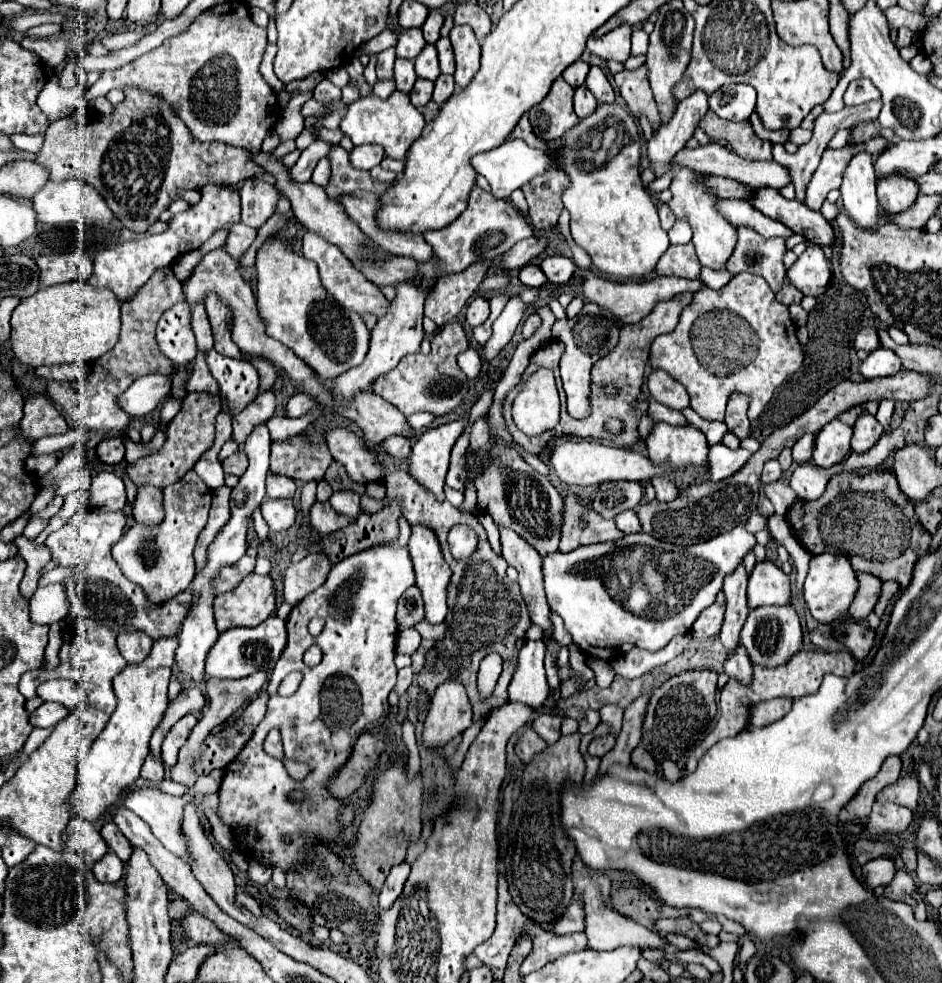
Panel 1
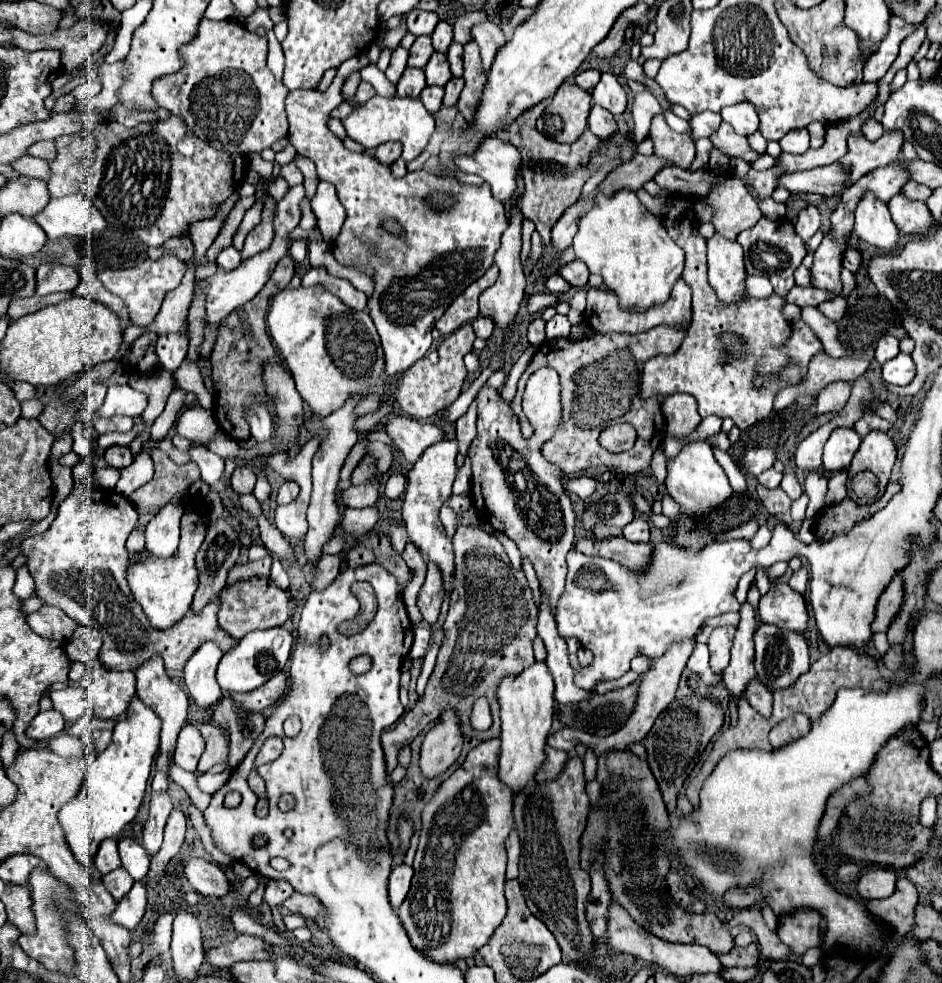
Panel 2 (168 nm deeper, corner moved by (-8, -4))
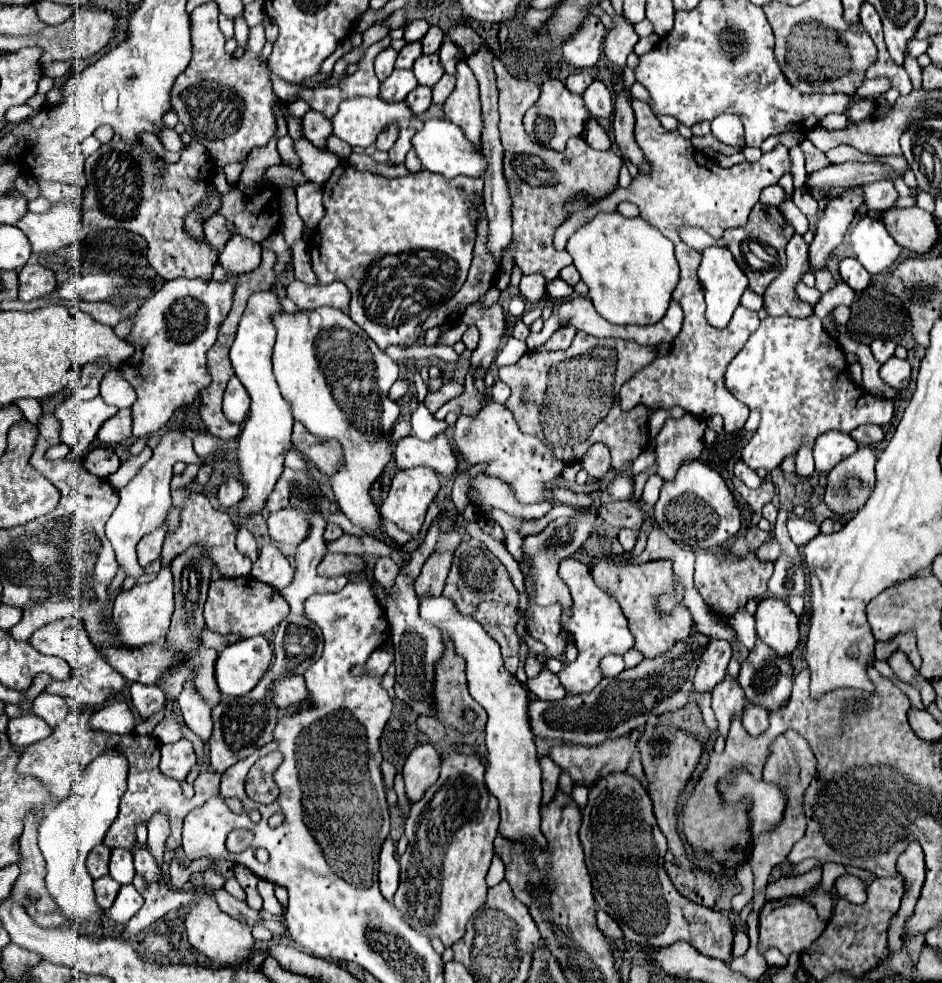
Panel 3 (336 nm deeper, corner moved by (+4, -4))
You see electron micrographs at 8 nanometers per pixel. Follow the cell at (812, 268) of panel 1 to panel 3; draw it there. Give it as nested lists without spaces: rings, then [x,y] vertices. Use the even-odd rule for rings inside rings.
[[[848,188],[842,196],[830,198],[826,210],[822,212],[816,228],[816,236],[810,244],[808,262],[814,272],[824,270],[828,266],[828,258],[836,246],[842,244],[842,238],[854,220],[858,208],[862,206],[862,196],[858,196],[858,188]]]

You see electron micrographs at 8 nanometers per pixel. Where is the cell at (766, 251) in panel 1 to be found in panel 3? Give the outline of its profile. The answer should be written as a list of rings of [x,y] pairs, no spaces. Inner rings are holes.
[[[758,202],[750,212],[748,224],[726,230],[722,240],[726,242],[736,264],[740,266],[740,270],[748,276],[750,288],[756,294],[764,294],[768,284],[786,268],[786,252],[784,250],[786,250],[786,244],[792,234],[794,234],[792,224],[782,216],[782,212],[778,208],[764,206]]]

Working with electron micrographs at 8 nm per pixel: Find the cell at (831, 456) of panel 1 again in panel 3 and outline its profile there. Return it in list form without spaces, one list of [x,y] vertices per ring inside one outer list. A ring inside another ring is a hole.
[[[824,432],[814,442],[814,462],[818,472],[830,472],[840,460],[854,454],[858,444],[844,432]]]

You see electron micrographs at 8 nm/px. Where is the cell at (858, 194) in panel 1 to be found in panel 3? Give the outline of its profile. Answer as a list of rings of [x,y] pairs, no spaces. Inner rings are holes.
[[[862,216],[856,222],[850,234],[850,242],[854,248],[856,260],[870,274],[888,272],[902,250],[888,234],[884,224],[874,216]]]

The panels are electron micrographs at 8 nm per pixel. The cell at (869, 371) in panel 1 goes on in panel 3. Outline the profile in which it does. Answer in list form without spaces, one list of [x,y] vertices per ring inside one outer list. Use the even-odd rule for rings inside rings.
[[[892,356],[888,362],[884,362],[884,364],[880,366],[880,376],[882,376],[882,380],[884,380],[888,386],[896,388],[896,390],[902,390],[902,388],[908,386],[908,382],[910,382],[910,372],[912,372],[912,368],[910,368],[908,360],[900,360],[900,358],[896,358],[896,356]]]

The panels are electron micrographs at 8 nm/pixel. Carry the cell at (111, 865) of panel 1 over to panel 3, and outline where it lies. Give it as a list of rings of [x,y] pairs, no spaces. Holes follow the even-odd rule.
[[[102,876],[94,882],[94,892],[96,892],[96,902],[102,910],[108,910],[112,906],[112,902],[116,900],[120,890],[120,884],[110,880],[110,876]]]

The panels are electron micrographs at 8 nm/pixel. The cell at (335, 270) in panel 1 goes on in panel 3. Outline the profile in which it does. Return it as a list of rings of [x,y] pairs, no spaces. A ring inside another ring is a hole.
[[[290,282],[286,288],[286,296],[300,308],[318,308],[318,306],[332,306],[338,310],[348,310],[350,306],[350,290],[342,282],[332,282],[328,286],[322,284],[304,284],[304,282]]]

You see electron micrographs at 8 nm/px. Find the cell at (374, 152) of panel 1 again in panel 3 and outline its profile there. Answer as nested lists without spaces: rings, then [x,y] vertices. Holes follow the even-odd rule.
[[[390,126],[390,128],[386,128],[386,130],[378,136],[378,140],[376,140],[374,146],[376,146],[376,150],[388,152],[388,150],[394,146],[396,138],[398,138],[398,128],[396,128],[396,126]]]

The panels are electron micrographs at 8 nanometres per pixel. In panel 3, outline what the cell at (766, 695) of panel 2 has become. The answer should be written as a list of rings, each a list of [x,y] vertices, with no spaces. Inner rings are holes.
[[[746,702],[746,712],[742,712],[742,724],[752,736],[758,736],[768,728],[768,712],[764,708],[758,708],[758,704]]]

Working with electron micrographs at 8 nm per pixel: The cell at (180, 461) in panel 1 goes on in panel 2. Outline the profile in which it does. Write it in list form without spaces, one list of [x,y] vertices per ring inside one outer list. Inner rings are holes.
[[[154,448],[150,456],[156,466],[154,478],[130,496],[132,504],[138,510],[162,508],[178,492],[190,488],[190,484],[200,478],[200,468],[194,462],[188,462],[186,466],[178,466],[164,452],[154,452]]]

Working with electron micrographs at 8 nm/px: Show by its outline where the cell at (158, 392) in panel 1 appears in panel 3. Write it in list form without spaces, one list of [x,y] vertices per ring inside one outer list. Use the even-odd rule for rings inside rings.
[[[96,396],[92,400],[76,400],[66,398],[60,402],[54,410],[54,416],[60,420],[60,442],[70,446],[67,456],[69,460],[78,460],[76,465],[82,467],[82,458],[88,452],[88,446],[96,438],[98,428],[102,422],[106,422],[110,416],[118,412],[116,406],[110,406],[102,400],[102,396]]]

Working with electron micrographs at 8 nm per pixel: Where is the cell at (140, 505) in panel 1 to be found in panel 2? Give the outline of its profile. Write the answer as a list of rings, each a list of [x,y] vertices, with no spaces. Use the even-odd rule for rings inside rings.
[[[166,504],[146,526],[146,550],[154,558],[170,558],[176,552],[180,540],[182,514],[182,506]]]

